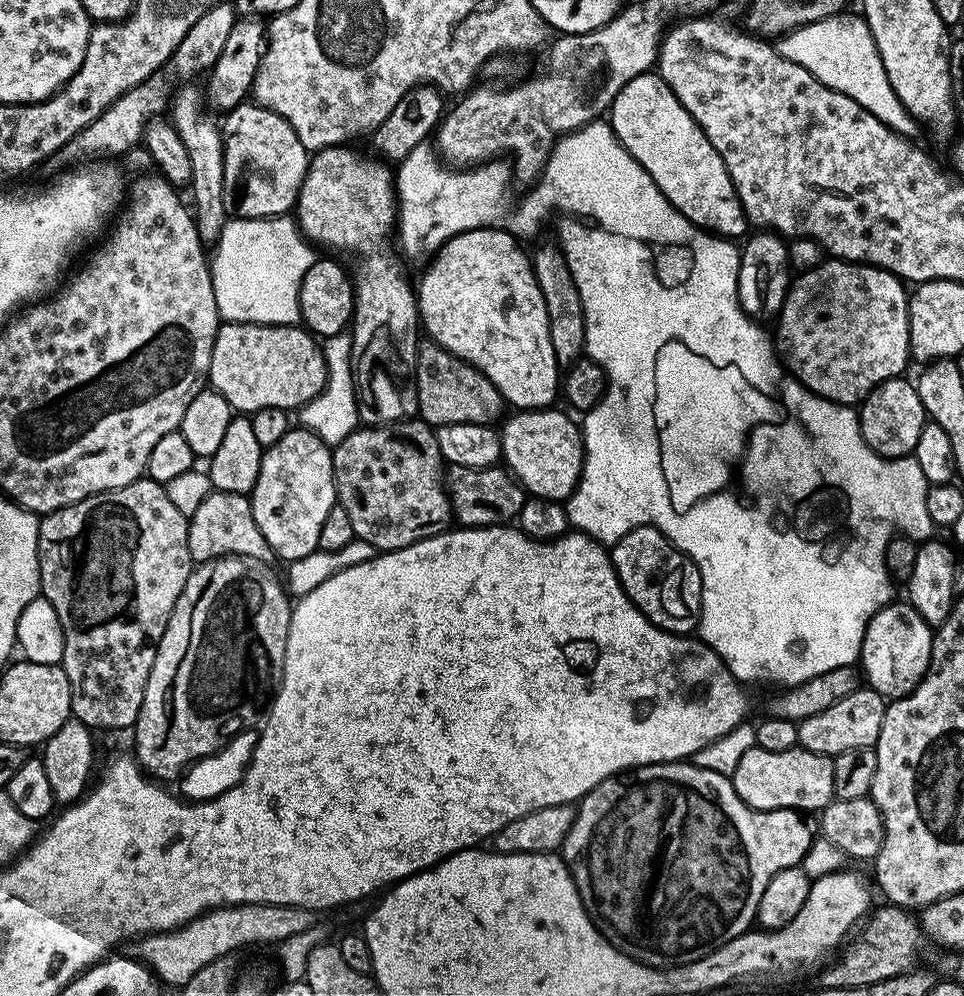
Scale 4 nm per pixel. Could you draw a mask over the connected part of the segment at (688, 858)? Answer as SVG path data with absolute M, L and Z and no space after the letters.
M673 762L671 764L643 764L641 768L630 768L627 772L619 773L610 778L606 778L602 782L598 782L598 786L594 786L587 794L584 795L584 799L579 801L576 808L576 818L572 823L572 826L562 845L562 859L565 864L572 870L572 877L576 883L576 889L578 894L582 898L584 908L588 912L588 916L591 920L598 925L602 935L611 942L611 944L618 950L622 950L632 960L637 960L639 964L649 964L652 968L670 968L674 964L689 964L694 962L698 958L702 958L706 954L710 954L714 950L721 948L726 942L730 942L734 938L741 936L743 932L749 931L753 927L756 911L758 910L758 902L762 902L762 893L766 890L766 886L770 886L770 878L774 878L774 874L778 874L782 870L787 868L797 867L803 861L804 856L810 850L814 837L818 832L818 824L815 819L809 813L799 808L779 808L778 810L758 810L752 808L746 802L742 802L742 798L738 798L738 794L734 790L731 779L723 776L722 774L714 774L714 770L702 770L696 764L691 762Z

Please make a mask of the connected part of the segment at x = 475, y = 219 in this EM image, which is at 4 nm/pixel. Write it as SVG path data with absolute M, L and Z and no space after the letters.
M428 142L410 150L410 154L399 161L394 175L398 201L398 248L409 261L427 261L440 251L447 240L458 234L499 225L504 216L508 183L514 180L509 165L504 162L453 170L442 163L437 149Z

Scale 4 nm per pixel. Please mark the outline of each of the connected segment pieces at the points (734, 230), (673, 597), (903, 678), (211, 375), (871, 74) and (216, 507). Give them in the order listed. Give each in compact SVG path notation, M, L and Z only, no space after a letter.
M647 71L638 78L626 82L626 86L622 86L622 90L612 103L610 123L612 132L620 139L621 149L627 152L639 167L647 170L650 178L658 186L658 190L662 190L665 198L690 223L725 238L737 238L736 236L740 235L743 237L749 231L748 217L740 207L736 187L718 150L714 150L714 146L706 138L706 134L700 129L698 122L694 122L694 118L682 106L682 102L678 102L674 90L670 90L668 83L659 74Z
M643 524L627 532L617 544L611 545L610 555L625 594L648 621L678 636L697 631L702 582L698 566L685 552L675 548L657 528Z
M889 602L872 616L858 661L867 687L886 698L909 696L920 685L932 657L933 629L911 604L896 603Z
M224 322L216 329L206 380L240 414L263 408L299 410L326 386L328 367L317 337L303 326Z
M848 15L831 16L822 22L784 33L779 37L778 51L790 62L810 70L818 82L854 98L858 106L870 110L874 118L893 128L899 136L916 138L922 132L922 125L908 113L906 106L902 106L898 94L894 94L894 86L890 86L890 78L886 78L886 66L882 66L878 46L870 34L867 22L863 18L856 17L855 20Z
M215 490L199 504L198 510L194 510L194 514L188 517L188 545L193 561L196 562L217 560L219 556L249 556L255 560L268 562L274 556L272 547L268 545L266 538L262 538L262 530L258 530L258 522L254 522L251 499L242 494Z

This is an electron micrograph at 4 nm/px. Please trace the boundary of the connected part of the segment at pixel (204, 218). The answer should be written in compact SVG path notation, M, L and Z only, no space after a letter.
M192 82L185 88L175 89L170 100L170 122L176 128L176 133L182 138L182 146L190 153L190 176L192 182L191 207L194 209L196 229L201 241L215 242L222 234L230 213L224 201L224 138L222 128L210 117L204 116L203 108L206 108L206 96L192 85Z

